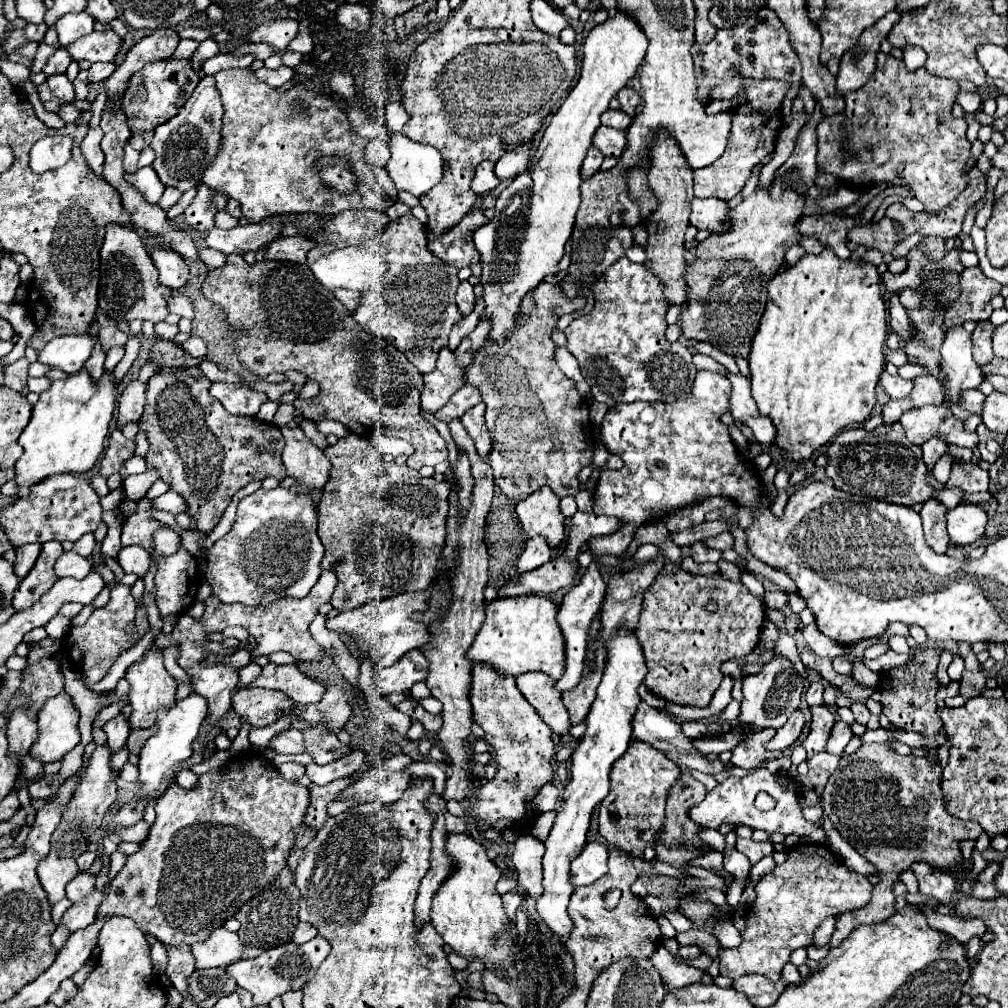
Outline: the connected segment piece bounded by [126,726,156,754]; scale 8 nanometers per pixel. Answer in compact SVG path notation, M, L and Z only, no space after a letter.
M154 726L148 728L148 730L132 730L130 736L128 736L128 742L126 742L128 748L130 748L130 752L132 752L132 754L140 754L144 742L146 742L152 734L156 734L156 728L154 728Z

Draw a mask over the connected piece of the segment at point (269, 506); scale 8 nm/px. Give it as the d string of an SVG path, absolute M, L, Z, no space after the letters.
M290 488L256 490L238 504L238 516L232 530L220 538L208 554L206 580L212 592L224 604L246 604L246 606L270 606L278 598L304 598L320 578L320 560L324 556L324 546L316 534L318 514L312 500Z

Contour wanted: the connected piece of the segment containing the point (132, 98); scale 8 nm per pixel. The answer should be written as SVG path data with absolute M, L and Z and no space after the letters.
M188 60L152 62L148 66L144 66L140 72L136 72L130 80L128 92L124 94L124 102L122 102L126 122L128 122L128 128L132 130L132 134L142 134L146 130L154 130L156 126L168 122L172 116L176 116L178 110L192 96L198 82L200 82L200 76L190 68Z

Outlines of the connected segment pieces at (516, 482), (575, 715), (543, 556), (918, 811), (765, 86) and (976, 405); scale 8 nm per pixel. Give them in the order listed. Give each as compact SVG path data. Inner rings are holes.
M542 282L536 288L536 294L532 294L532 302L528 302L528 306L532 306L532 310L528 310L528 318L520 322L520 330L516 330L516 334L510 334L504 346L496 342L486 342L474 356L474 364L480 366L480 372L476 372L476 368L468 370L468 382L480 390L482 400L486 404L486 426L492 434L494 444L488 462L494 470L494 482L510 500L516 502L528 498L528 494L540 490L542 486L552 488L558 498L574 496L580 484L578 472L592 460L594 446L594 440L590 436L592 424L588 418L588 404L574 390L572 380L568 380L560 372L554 360L556 346L550 340L550 332L556 326L558 318L582 310L586 306L586 298L568 298L560 286Z
M600 646L596 650L596 670L586 674L586 678L582 678L582 682L580 682L580 686L576 686L576 690L562 694L562 700L564 700L564 706L570 714L572 726L576 726L578 722L582 722L588 716L588 710L594 702L596 688L600 684L600 676L602 676L602 670L604 670L604 656L606 656L606 648Z
M536 536L536 538L530 538L530 540L526 542L526 548L524 548L524 552L520 554L516 568L518 568L520 572L530 572L530 570L536 570L536 568L544 566L544 564L550 562L550 560L552 560L552 550L550 550L550 546L544 542L544 538Z
M890 741L865 743L852 756L840 758L836 772L828 778L822 790L824 812L840 836L878 868L880 884L874 888L872 902L864 910L836 918L830 948L838 946L858 926L882 922L896 912L892 886L898 882L898 874L908 870L912 862L926 862L934 868L948 866L950 870L956 870L962 864L960 842L976 840L982 830L976 822L960 822L958 818L948 818L948 814L944 814L940 780L940 760L932 764L928 758L897 754L890 748Z
M742 78L742 84L746 88L746 104L740 104L736 110L732 110L732 130L726 152L714 164L694 170L694 194L698 198L714 196L720 200L732 200L744 188L746 180L752 176L752 168L764 156L774 152L776 136L782 126L780 102L790 90L790 84L776 80L752 82L752 78Z
M964 390L962 398L956 404L948 402L948 406L956 418L966 420L972 414L982 414L982 402L984 402L984 394L980 390Z

